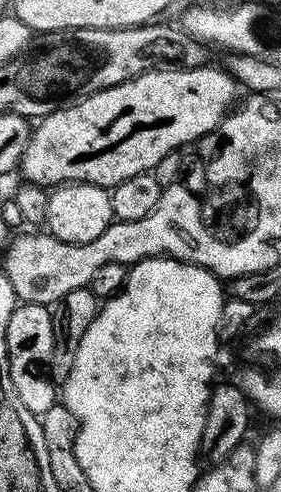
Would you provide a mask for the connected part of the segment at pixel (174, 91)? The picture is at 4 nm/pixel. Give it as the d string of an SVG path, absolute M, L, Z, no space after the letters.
M210 64L186 68L156 68L144 70L136 78L97 90L79 102L60 106L49 116L38 119L25 148L21 174L32 186L54 188L68 182L88 182L94 186L110 188L137 176L154 171L165 156L176 153L186 142L210 135L219 127L225 115L236 105L237 83L226 69L218 70Z

